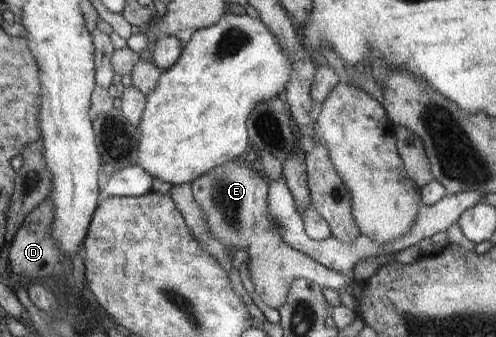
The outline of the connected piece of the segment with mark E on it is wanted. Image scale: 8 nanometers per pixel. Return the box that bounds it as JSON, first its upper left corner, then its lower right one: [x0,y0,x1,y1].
[190,160,353,310]

